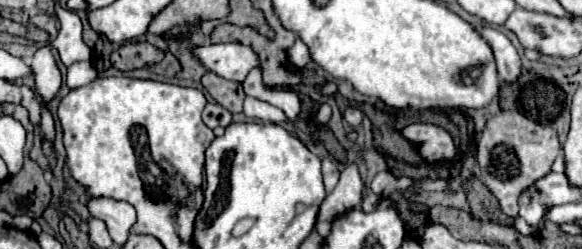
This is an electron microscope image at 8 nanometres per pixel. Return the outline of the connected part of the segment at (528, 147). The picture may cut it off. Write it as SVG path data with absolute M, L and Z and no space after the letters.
M502 110L486 120L482 136L478 140L478 164L480 180L500 202L500 208L506 216L518 216L518 198L520 190L532 186L540 176L546 176L552 168L552 162L562 152L558 132L550 126L542 126L520 112Z

